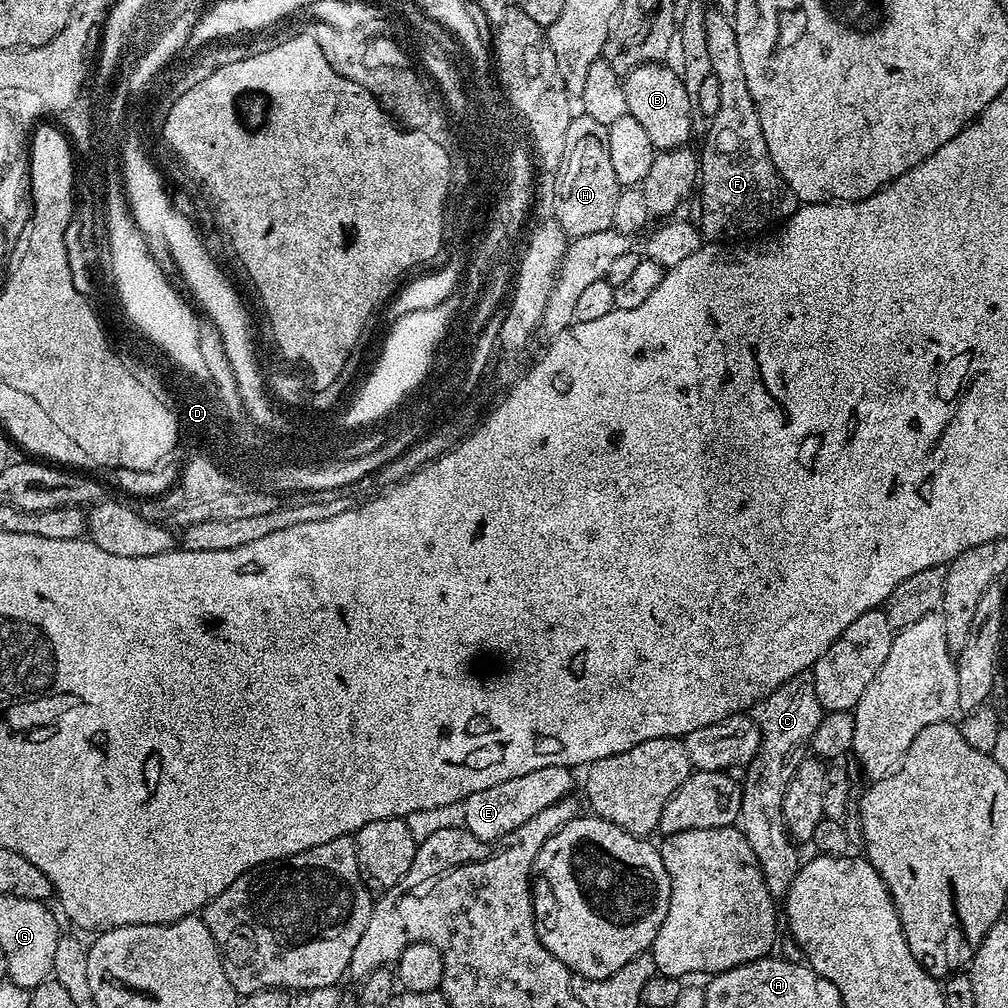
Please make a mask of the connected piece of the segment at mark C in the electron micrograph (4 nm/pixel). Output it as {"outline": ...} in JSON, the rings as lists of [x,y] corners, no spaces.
{"outline":[[[808,674],[782,682],[774,694],[762,698],[750,710],[752,721],[760,731],[760,753],[747,764],[745,776],[742,776],[744,793],[738,827],[746,842],[750,842],[750,850],[754,850],[754,858],[758,858],[766,890],[770,890],[774,898],[787,896],[802,863],[802,856],[796,853],[797,841],[793,840],[784,824],[782,802],[786,798],[786,786],[790,786],[794,770],[798,770],[805,760],[814,730],[818,730],[818,722],[824,713],[814,682]]]}

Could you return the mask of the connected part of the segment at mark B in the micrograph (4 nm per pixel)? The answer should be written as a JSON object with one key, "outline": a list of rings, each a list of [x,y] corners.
{"outline":[[[664,62],[640,64],[623,77],[628,115],[646,129],[650,142],[662,152],[683,148],[689,143],[694,117],[694,103],[687,97],[681,73],[675,67],[667,68],[666,65]]]}

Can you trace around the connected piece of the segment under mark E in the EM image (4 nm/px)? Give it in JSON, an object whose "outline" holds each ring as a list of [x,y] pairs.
{"outline":[[[542,766],[542,770],[530,770],[522,778],[510,778],[510,782],[498,782],[498,786],[489,786],[487,790],[474,790],[462,801],[464,805],[463,828],[479,840],[497,840],[510,830],[530,822],[534,814],[554,806],[554,802],[569,799],[572,793],[573,769],[562,766]]]}

